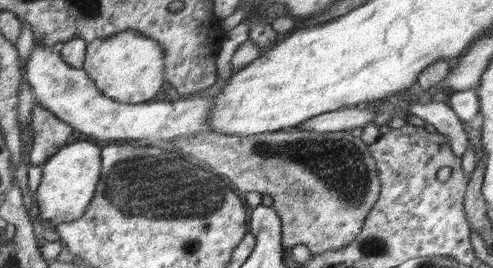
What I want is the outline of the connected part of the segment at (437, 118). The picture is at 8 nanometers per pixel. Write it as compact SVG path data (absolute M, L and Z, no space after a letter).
M429 102L426 104L409 105L404 111L411 115L419 116L424 121L432 124L437 132L448 141L450 149L455 156L465 154L468 138L460 118L453 112L450 105L443 102Z

